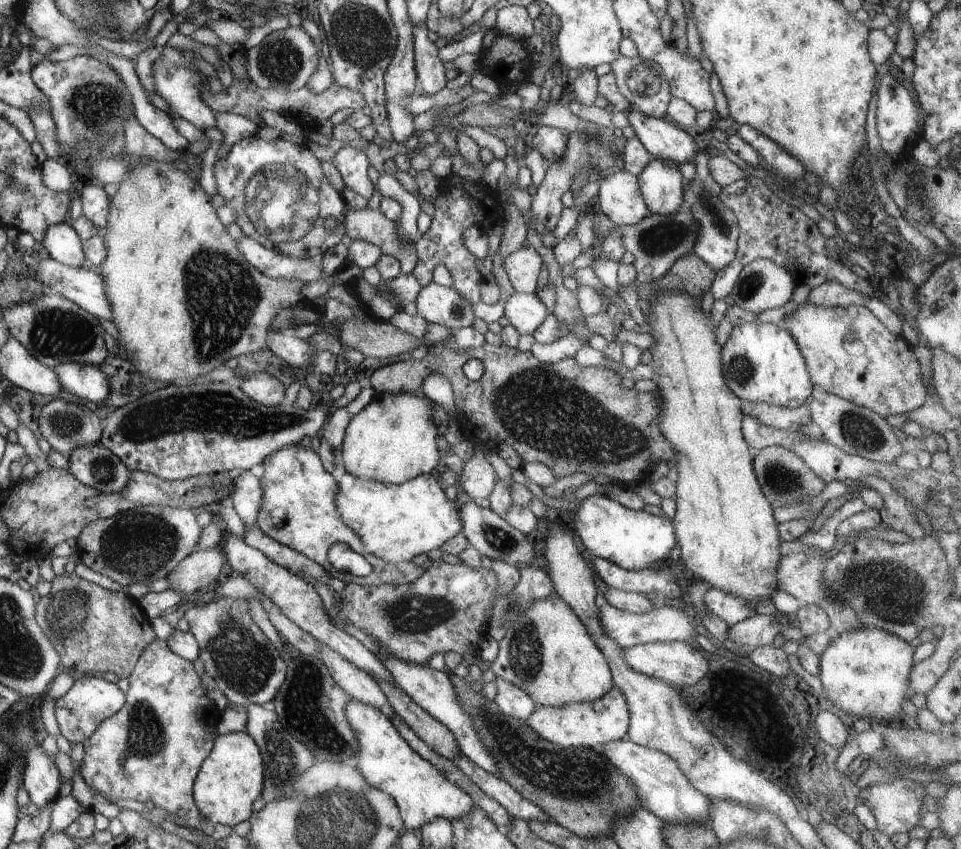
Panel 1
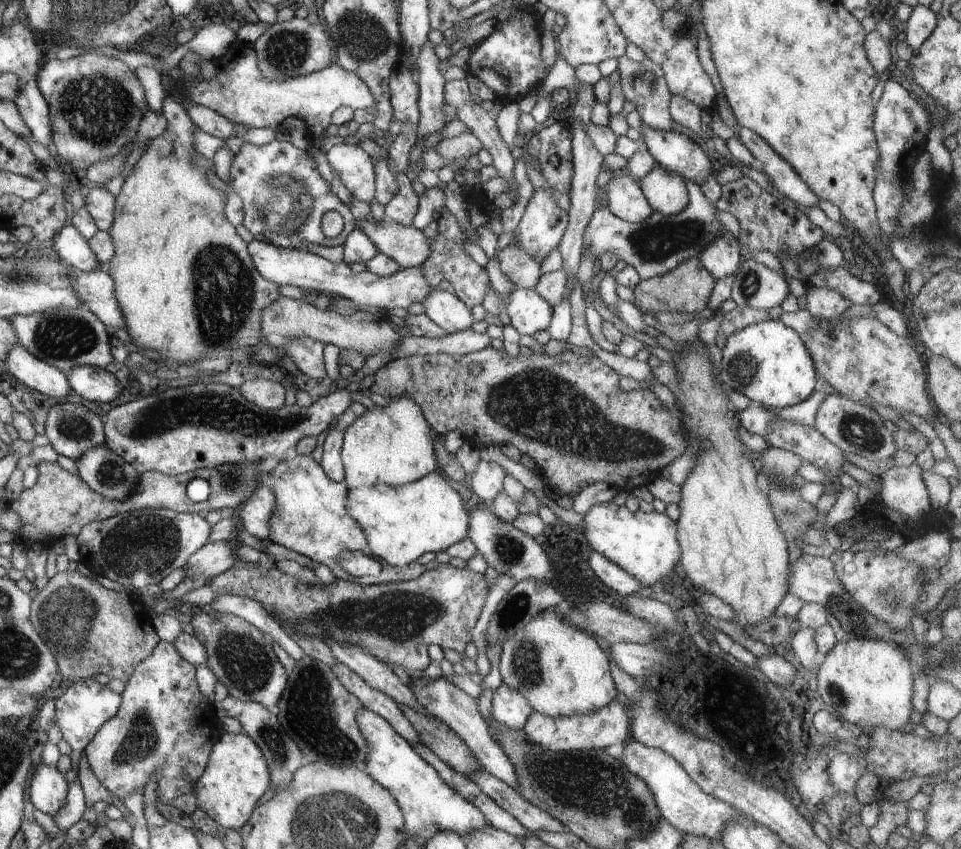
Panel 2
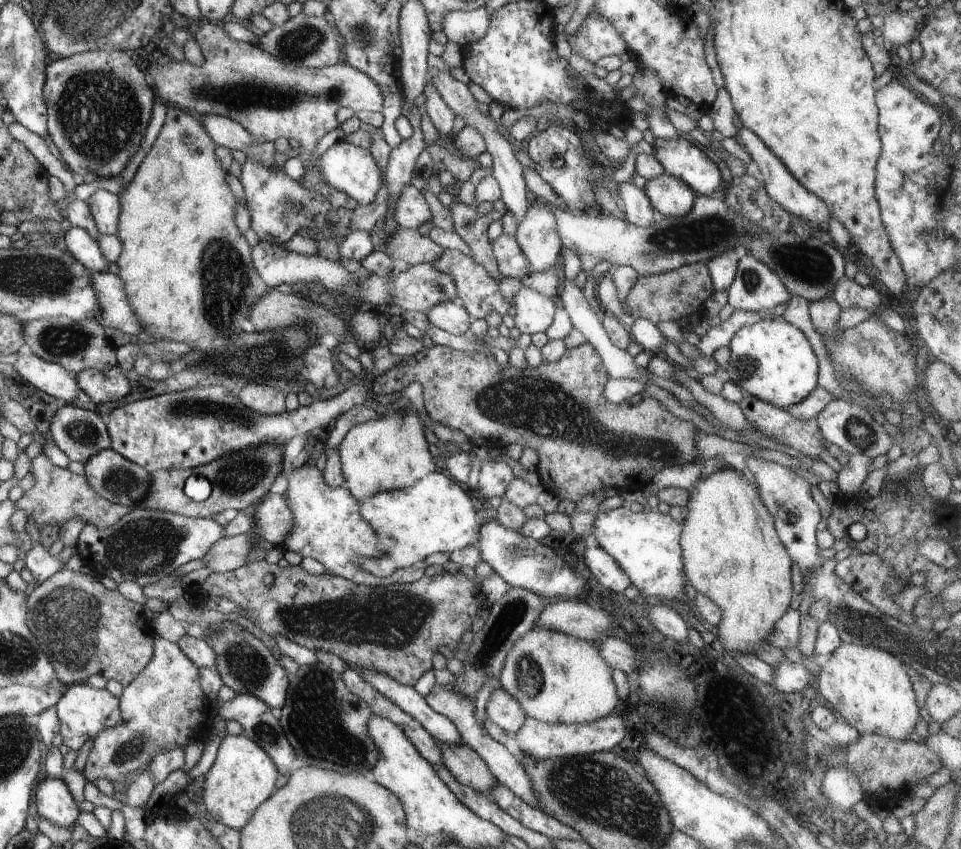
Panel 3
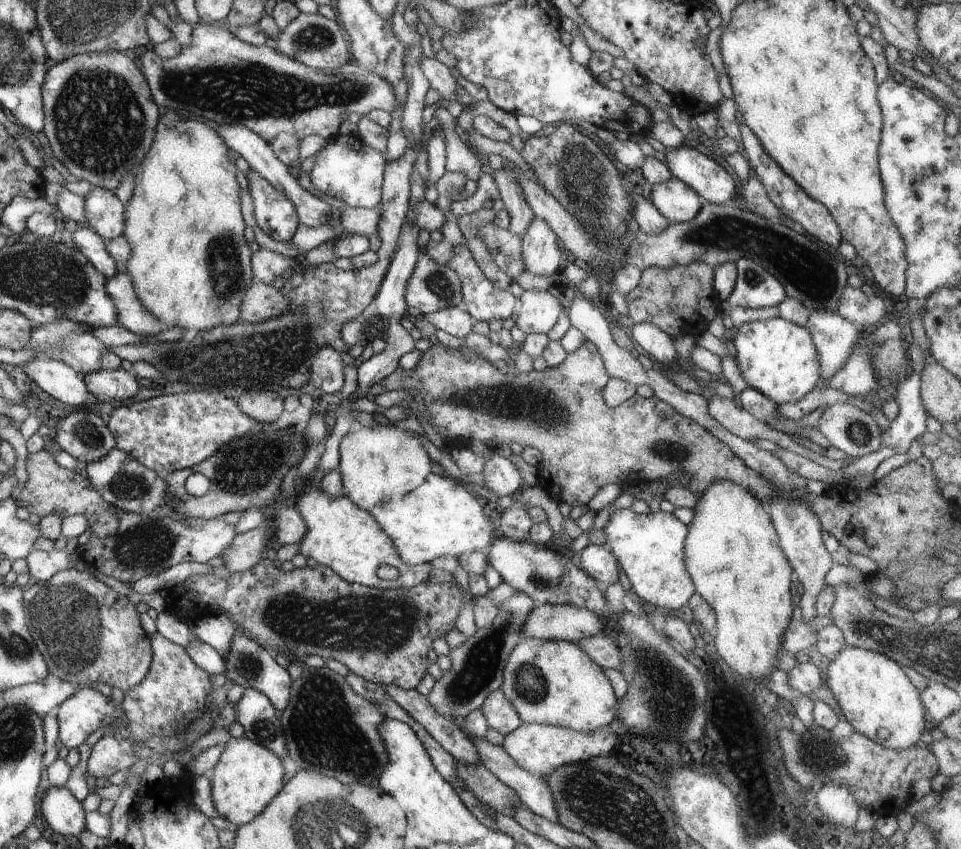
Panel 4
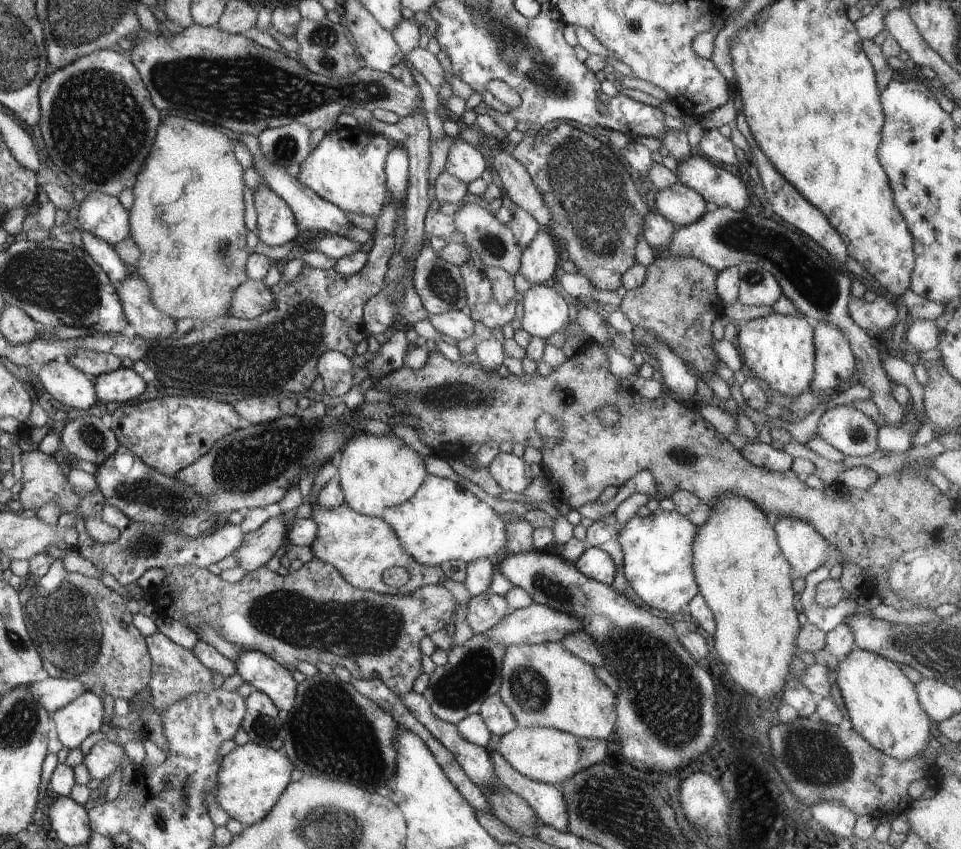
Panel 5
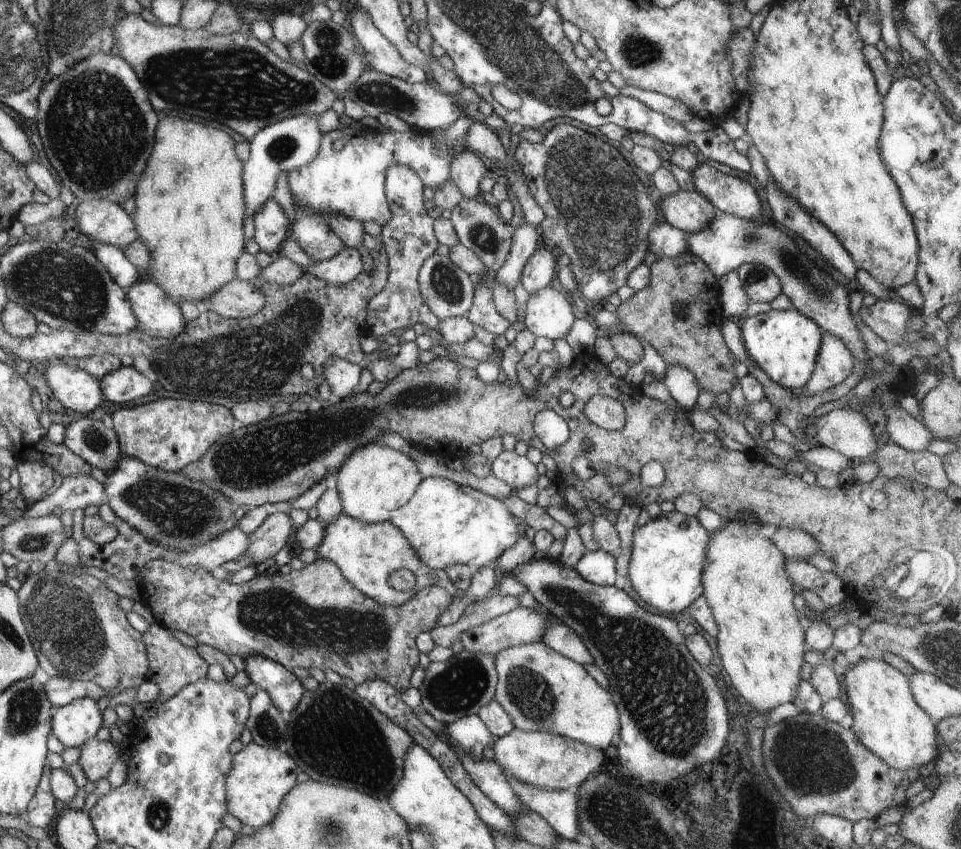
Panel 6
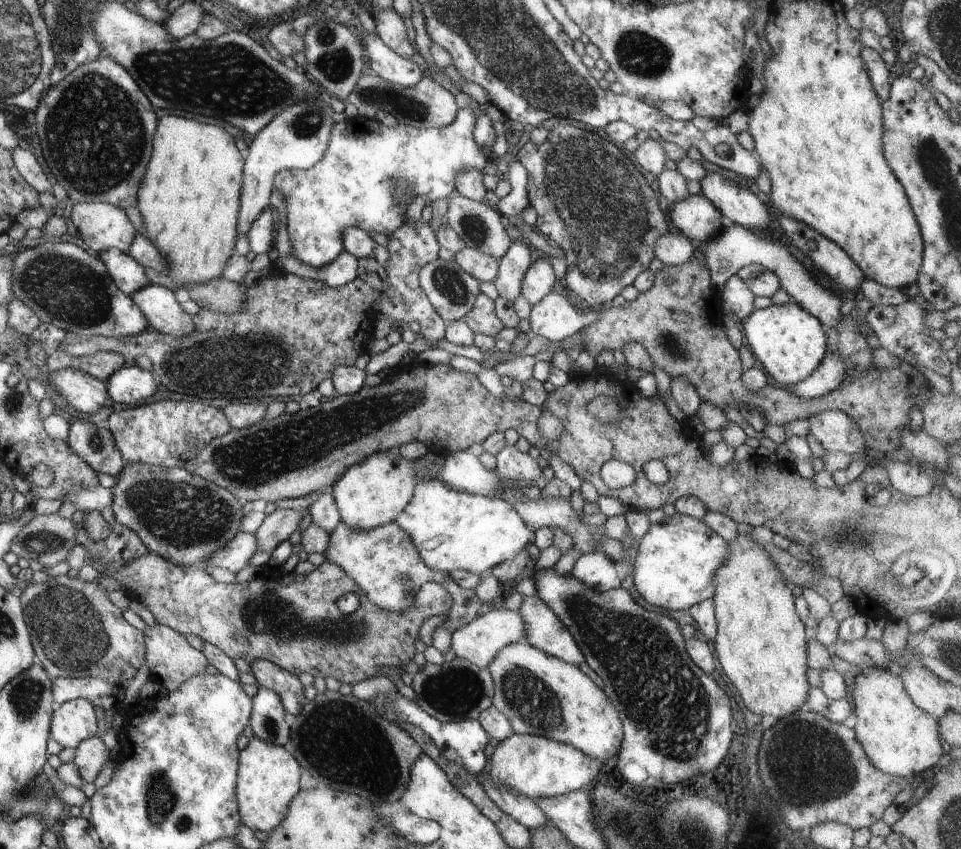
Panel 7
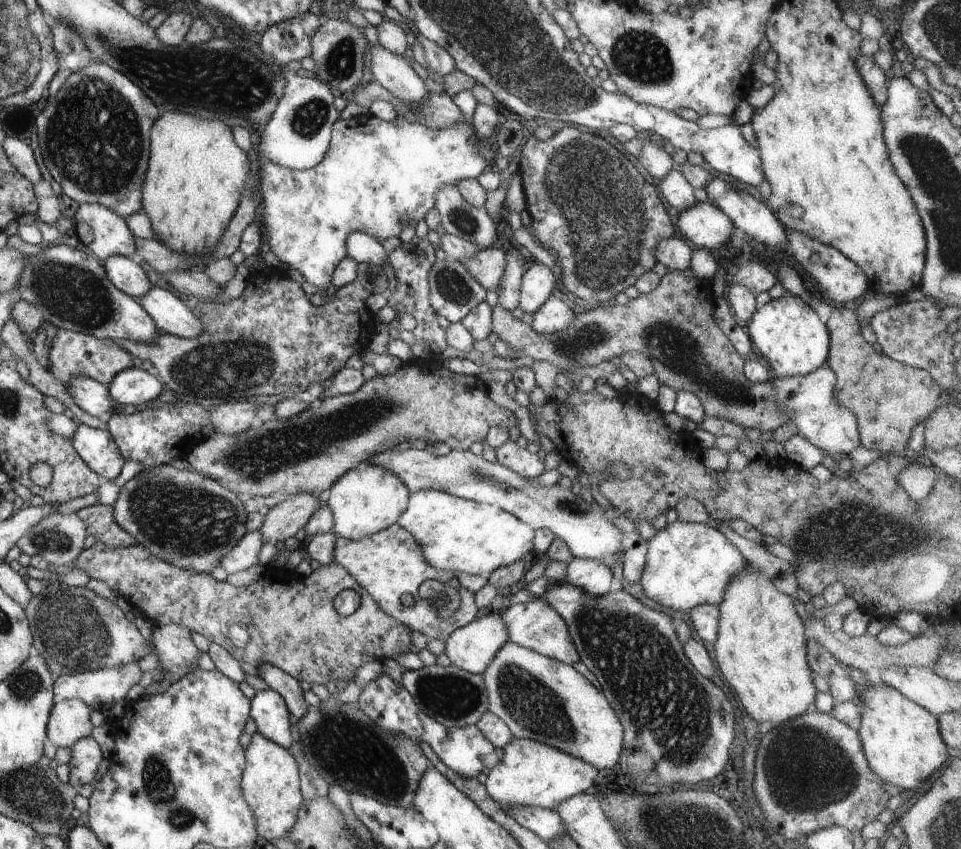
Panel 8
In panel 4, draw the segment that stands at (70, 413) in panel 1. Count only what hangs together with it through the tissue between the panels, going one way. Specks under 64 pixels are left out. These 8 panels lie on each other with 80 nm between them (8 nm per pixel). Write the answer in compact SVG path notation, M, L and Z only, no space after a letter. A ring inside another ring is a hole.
M74 411L59 418L56 442L80 462L99 461L116 448L115 437L99 413Z

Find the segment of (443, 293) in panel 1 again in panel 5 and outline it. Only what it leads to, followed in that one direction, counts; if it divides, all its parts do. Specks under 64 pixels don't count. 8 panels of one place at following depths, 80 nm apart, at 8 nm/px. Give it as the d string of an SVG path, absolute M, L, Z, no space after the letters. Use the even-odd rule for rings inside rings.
M452 309L439 315L428 315L427 319L444 339L452 343L474 336L475 320L461 310Z

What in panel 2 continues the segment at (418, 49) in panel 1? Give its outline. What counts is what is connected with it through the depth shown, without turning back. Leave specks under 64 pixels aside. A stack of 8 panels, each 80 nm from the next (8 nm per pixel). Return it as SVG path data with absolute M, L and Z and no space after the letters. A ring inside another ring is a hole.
M428 41L421 48L417 58L418 104L421 119L417 128L417 140L440 131L446 125L442 113L445 102L445 71L440 69L441 60Z

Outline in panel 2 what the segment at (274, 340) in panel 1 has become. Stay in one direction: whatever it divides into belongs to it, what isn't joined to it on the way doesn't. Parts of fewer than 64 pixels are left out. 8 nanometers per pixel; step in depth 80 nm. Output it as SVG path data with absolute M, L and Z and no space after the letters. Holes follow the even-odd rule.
M295 337L280 347L291 361L310 378L320 380L328 377L324 362L323 342L310 337Z

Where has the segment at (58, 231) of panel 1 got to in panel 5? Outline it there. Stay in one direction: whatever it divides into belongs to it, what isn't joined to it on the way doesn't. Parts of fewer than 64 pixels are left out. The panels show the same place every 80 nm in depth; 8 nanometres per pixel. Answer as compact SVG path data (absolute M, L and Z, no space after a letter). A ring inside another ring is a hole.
M83 231L81 239L83 249L103 267L113 283L123 281L133 274L133 270L123 262L121 256L111 244L104 242L104 240L88 231Z

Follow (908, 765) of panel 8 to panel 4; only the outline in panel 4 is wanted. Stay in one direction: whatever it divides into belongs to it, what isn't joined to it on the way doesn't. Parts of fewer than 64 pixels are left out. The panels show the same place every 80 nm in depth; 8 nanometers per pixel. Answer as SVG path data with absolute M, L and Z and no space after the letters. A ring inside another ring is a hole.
M846 646L831 658L824 680L855 732L894 750L921 744L925 708L918 690L895 660L876 651Z

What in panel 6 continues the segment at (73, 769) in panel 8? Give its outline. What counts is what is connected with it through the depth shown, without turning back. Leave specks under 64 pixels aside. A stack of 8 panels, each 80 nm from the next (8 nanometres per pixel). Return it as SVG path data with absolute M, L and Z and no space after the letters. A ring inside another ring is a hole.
M92 737L81 747L78 764L82 766L87 780L98 782L100 778L107 778L110 768L122 754L121 746L111 741L99 741Z

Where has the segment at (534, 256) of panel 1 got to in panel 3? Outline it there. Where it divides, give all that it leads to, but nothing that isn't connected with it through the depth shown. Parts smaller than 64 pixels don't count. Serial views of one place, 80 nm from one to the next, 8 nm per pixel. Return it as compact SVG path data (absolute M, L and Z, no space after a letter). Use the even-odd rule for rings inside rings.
M500 235L491 245L501 276L521 280L534 272L514 237Z

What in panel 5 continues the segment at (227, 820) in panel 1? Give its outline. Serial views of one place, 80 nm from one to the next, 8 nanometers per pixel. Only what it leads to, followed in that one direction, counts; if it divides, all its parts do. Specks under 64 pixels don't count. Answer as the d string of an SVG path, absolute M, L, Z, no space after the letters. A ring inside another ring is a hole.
M252 741L240 746L236 745L220 761L217 791L214 794L215 801L229 818L238 820L244 827L260 822L260 819L264 818L269 810L272 810L277 798L287 788L288 783L292 782L290 774L294 768L292 761L284 756L282 751Z

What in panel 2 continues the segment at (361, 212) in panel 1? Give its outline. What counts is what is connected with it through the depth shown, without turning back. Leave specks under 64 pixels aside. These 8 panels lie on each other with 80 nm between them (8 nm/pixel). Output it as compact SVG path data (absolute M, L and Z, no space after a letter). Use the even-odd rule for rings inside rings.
M370 214L365 219L355 219L355 228L364 231L380 253L405 269L419 267L431 251L426 235L414 226L407 227L384 218L378 222Z

